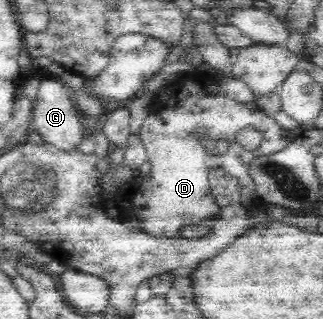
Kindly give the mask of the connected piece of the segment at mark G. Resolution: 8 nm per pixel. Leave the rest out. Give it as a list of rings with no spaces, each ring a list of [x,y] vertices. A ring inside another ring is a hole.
[[[42,79],[33,101],[30,122],[43,139],[43,143],[49,143],[63,151],[70,151],[76,149],[76,146],[82,142],[85,135],[74,103],[72,91],[60,80]]]

